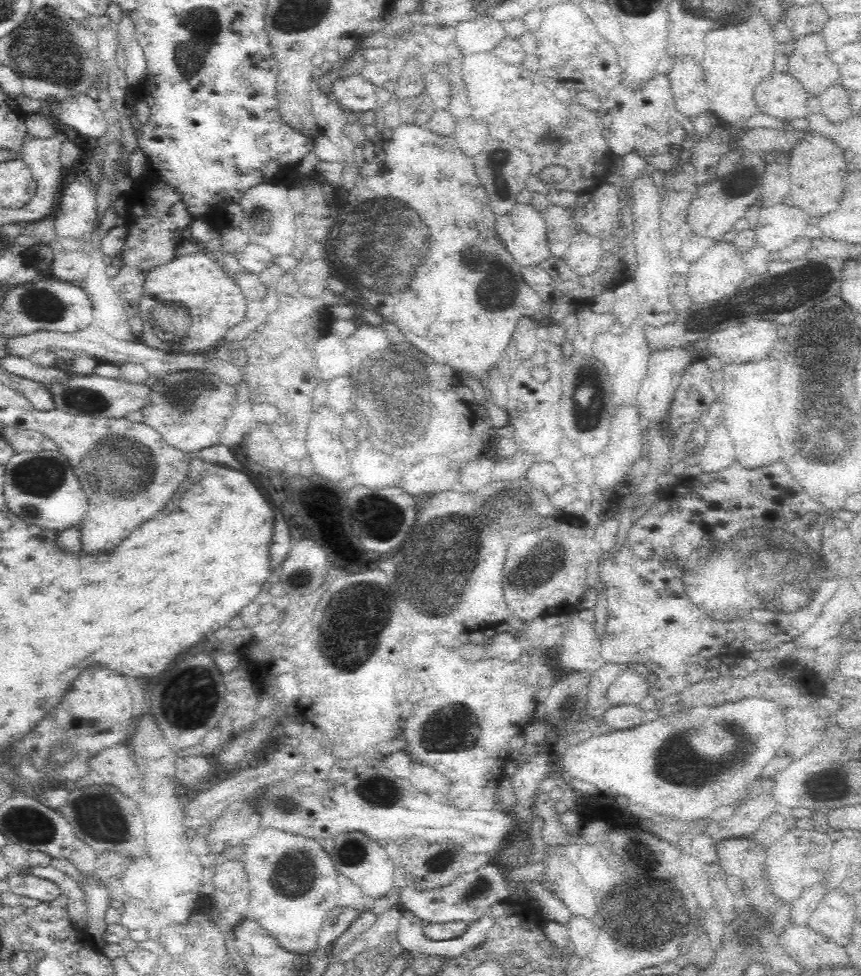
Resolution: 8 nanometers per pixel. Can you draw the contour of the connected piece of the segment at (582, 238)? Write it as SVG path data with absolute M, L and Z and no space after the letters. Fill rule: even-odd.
M578 230L572 238L564 261L576 276L588 276L598 268L601 258L601 238Z

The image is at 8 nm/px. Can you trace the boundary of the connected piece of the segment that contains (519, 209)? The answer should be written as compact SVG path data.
M516 204L510 214L498 216L495 218L496 235L506 246L506 250L513 256L514 260L521 265L539 265L544 259L550 257L550 251L547 245L547 229L542 208L532 208L526 204Z

